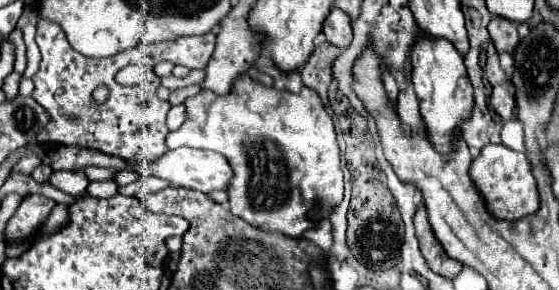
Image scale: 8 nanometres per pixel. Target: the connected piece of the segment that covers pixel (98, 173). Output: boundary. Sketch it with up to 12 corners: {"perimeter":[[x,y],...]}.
{"perimeter":[[82,168],[88,180],[112,180],[116,170]]}

